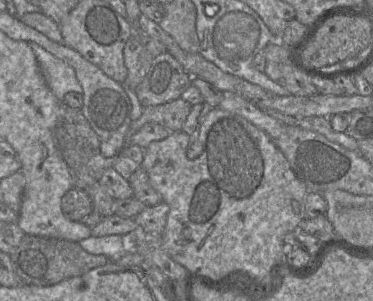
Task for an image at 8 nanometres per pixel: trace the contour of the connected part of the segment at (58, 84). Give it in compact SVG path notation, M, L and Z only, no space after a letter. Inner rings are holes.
M28 43L37 57L47 85L61 103L63 103L63 98L68 92L83 95L83 88L76 77L75 70L70 65L55 57L37 43Z

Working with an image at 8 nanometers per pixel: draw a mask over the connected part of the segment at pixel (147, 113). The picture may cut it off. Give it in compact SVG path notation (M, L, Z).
M181 98L162 105L144 107L139 119L132 121L130 124L125 136L125 145L129 145L131 137L149 122L158 123L169 132L181 131L191 107L192 105Z

